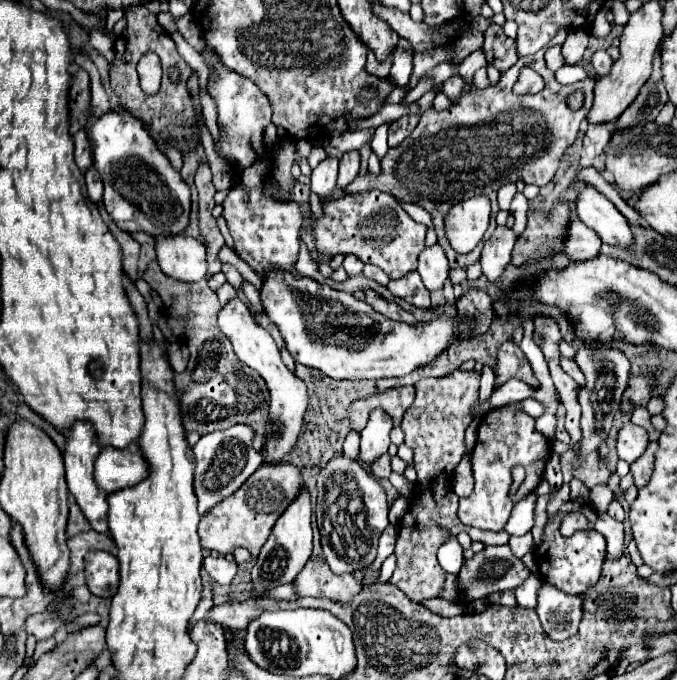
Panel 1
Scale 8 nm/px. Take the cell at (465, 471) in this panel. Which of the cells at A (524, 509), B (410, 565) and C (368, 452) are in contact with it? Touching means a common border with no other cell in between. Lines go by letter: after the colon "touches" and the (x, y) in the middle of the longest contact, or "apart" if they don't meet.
A: apart
B: touches (453, 474)
C: apart

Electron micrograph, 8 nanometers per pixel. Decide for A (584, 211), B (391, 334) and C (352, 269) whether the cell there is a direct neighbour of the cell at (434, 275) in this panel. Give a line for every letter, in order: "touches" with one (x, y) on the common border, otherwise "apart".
A: apart
B: apart
C: apart

